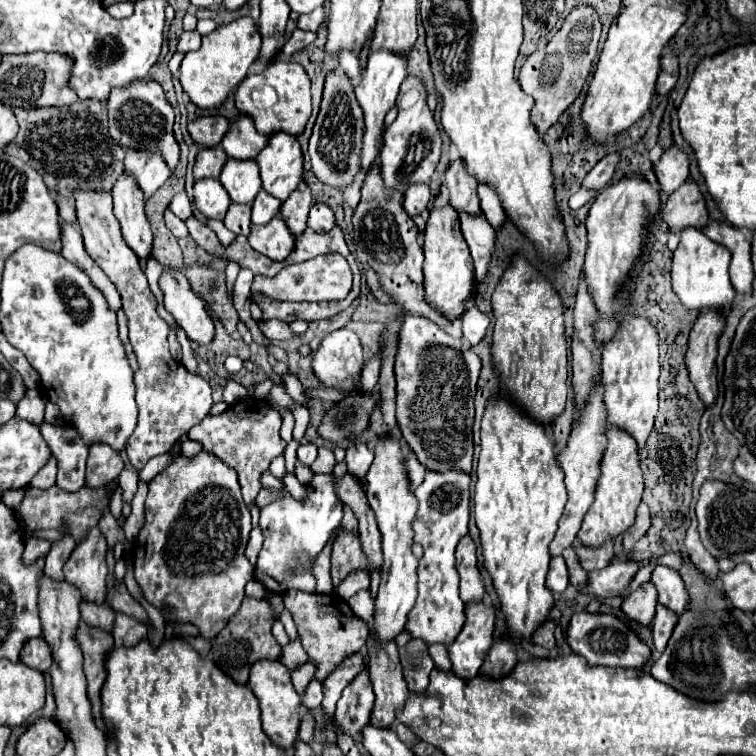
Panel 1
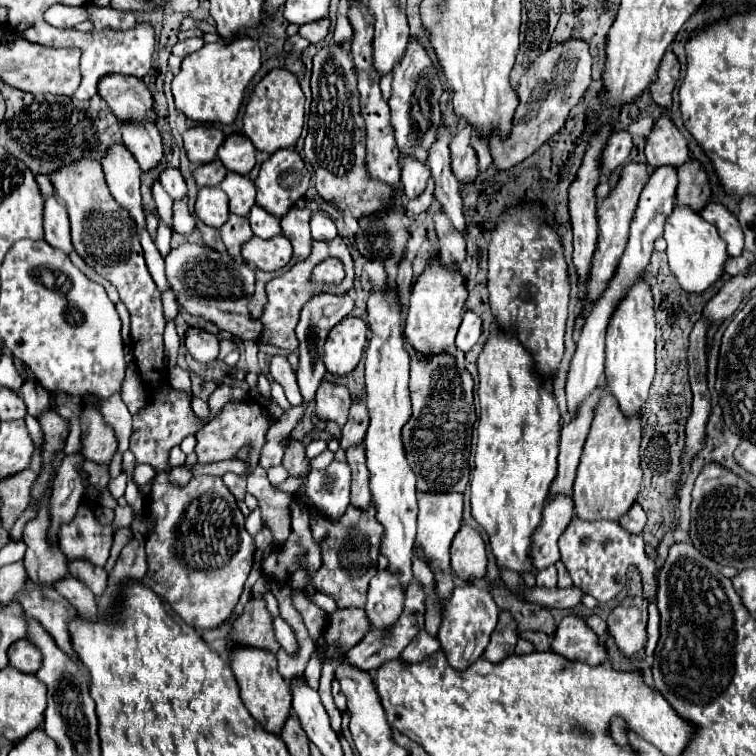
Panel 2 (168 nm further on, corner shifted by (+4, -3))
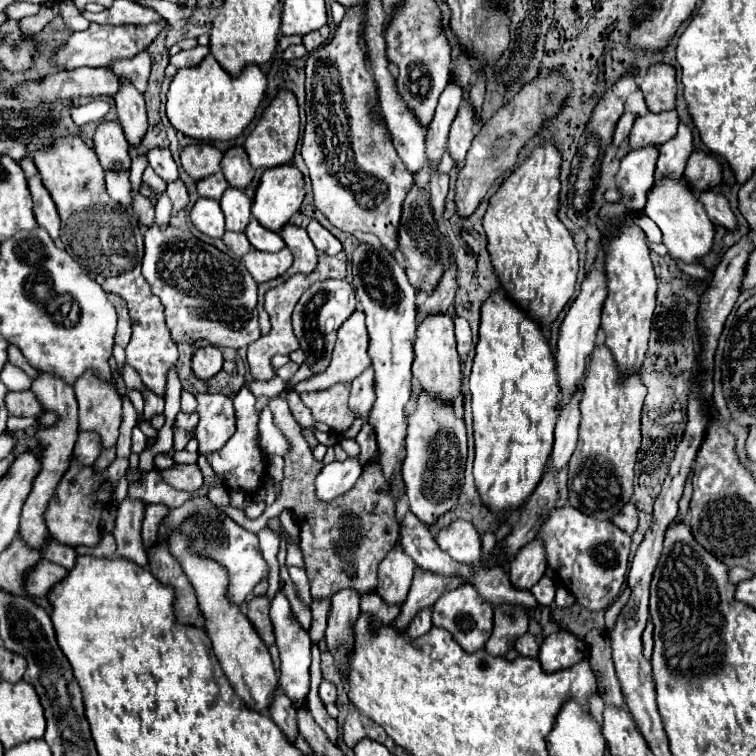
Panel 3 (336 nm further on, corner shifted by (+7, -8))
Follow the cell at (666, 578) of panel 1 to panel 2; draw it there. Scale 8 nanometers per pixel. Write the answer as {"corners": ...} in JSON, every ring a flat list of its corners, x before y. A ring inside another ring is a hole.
{"corners":[[573,517,563,535,559,537,559,551,561,561,567,567,573,585,583,589,587,595,593,595,601,605,609,603,626,584,627,567,631,563,644,565,642,578,644,579,644,597,655,597,657,590,657,568,653,558,645,555,641,535,633,535,623,529,615,521,583,521]]}

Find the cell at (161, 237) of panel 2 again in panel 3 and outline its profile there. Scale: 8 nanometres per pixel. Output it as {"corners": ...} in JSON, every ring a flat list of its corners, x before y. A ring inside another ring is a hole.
{"corners":[[162,196,156,204,156,218,154,218,154,226,158,226,160,230,166,230,170,224,170,202,168,196]]}

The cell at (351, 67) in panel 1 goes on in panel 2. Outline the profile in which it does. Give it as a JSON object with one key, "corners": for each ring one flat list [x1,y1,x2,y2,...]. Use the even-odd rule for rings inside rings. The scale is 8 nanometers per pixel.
{"corners":[[341,1,339,11,337,11,337,25,335,25,335,33,333,33,333,43,347,43,347,39,351,39,351,35,353,35,351,23,349,23,345,11,347,11,347,5]]}

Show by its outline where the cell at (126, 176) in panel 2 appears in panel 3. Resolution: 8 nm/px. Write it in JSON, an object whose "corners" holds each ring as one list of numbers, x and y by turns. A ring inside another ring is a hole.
{"corners":[[102,122,94,134,94,152,104,170,130,170,128,140,118,122]]}

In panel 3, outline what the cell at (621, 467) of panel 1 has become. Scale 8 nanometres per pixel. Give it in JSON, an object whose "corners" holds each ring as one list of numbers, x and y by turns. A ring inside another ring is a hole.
{"corners":[[600,346,592,352,584,394,580,402,582,422,576,452,572,454,568,468,568,492,570,506,598,520,612,520,616,512,632,498,634,484,634,456,638,454,640,434,640,412,646,396,646,386,640,376,632,374,624,382,618,382,618,370,608,348]]}

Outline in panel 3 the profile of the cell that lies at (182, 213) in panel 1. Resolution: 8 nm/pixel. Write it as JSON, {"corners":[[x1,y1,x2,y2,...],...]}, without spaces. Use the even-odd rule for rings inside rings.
{"corners":[[154,148,154,150,150,150,150,154,148,154,148,164,154,168,154,172,156,172,162,180,166,180,166,182,178,180,178,166,176,166,176,162,172,160,170,150,166,150,166,148]]}

